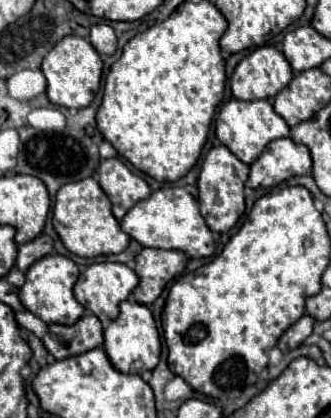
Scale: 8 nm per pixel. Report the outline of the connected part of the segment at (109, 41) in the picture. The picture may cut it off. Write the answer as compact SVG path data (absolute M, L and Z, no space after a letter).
M99 23L99 25L93 25L91 27L91 37L89 37L91 45L101 53L101 55L113 55L115 49L117 49L117 37L115 37L115 31L105 25L105 23Z

